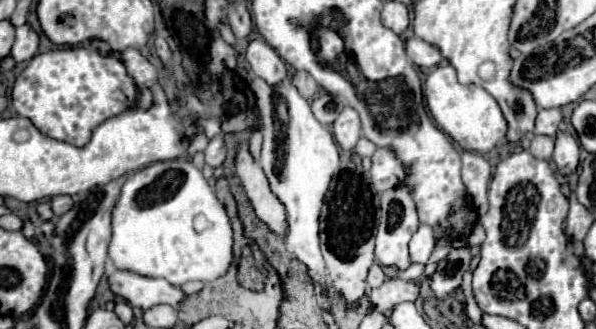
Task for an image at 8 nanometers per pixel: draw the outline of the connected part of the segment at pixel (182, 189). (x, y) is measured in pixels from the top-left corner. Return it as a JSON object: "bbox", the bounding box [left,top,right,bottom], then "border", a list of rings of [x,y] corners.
{"bbox":[108,158,232,286],"border":[[[186,158],[156,162],[128,176],[112,210],[112,242],[108,256],[116,268],[142,276],[164,278],[174,286],[182,286],[190,280],[212,282],[228,270],[232,262],[232,228],[228,214],[216,200],[216,194],[204,180],[202,172],[188,162],[190,160]]]}

